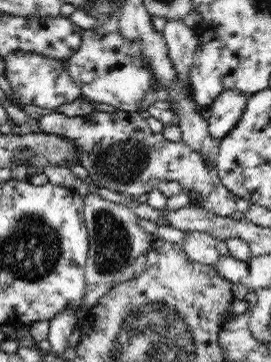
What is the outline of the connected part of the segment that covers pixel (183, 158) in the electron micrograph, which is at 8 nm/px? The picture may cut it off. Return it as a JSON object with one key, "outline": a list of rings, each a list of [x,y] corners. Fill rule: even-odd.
{"outline":[[[113,109],[109,112],[95,111],[86,115],[69,116],[55,110],[38,119],[38,128],[45,134],[54,134],[68,140],[74,146],[76,162],[83,166],[90,186],[104,188],[109,192],[126,194],[137,198],[157,189],[159,182],[175,181],[185,190],[197,190],[203,203],[201,208],[221,217],[233,212],[245,214],[250,203],[241,200],[222,187],[215,165],[206,164],[193,148],[181,141],[172,142],[161,133],[152,132],[142,112],[125,112]]]}

